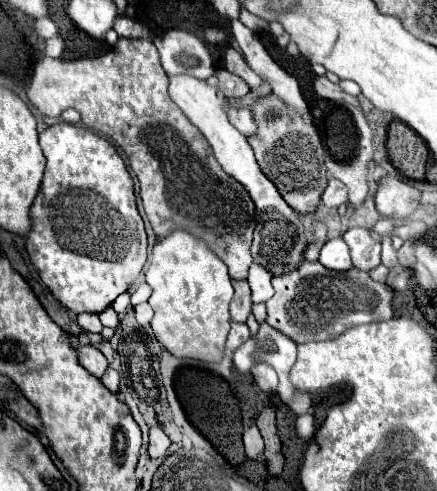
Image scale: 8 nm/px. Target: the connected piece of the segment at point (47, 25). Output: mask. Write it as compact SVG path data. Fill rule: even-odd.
M41 18L41 20L37 20L37 32L39 32L43 38L51 38L53 34L57 34L57 26L55 26L53 20Z

